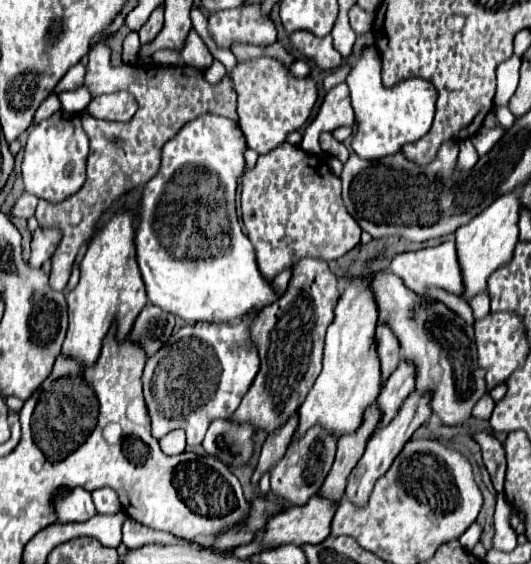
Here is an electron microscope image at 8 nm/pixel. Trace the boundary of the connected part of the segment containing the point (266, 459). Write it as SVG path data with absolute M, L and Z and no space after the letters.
M298 415L290 417L290 421L284 427L280 427L272 435L268 435L268 439L262 445L262 453L260 453L258 465L256 465L254 473L252 473L252 485L258 485L260 477L264 473L268 473L278 463L278 459L282 459L282 455L286 453L290 441L292 441L296 425L298 425Z

